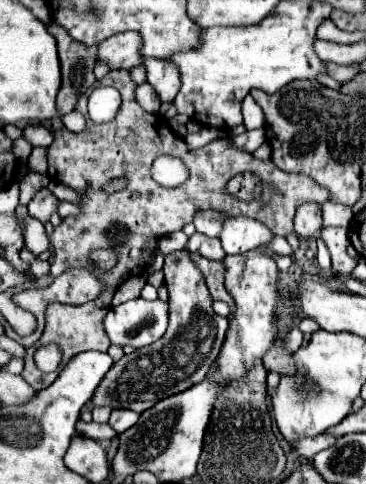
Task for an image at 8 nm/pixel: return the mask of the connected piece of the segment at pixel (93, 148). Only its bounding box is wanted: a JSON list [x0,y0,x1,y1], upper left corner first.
[36,70,330,366]

